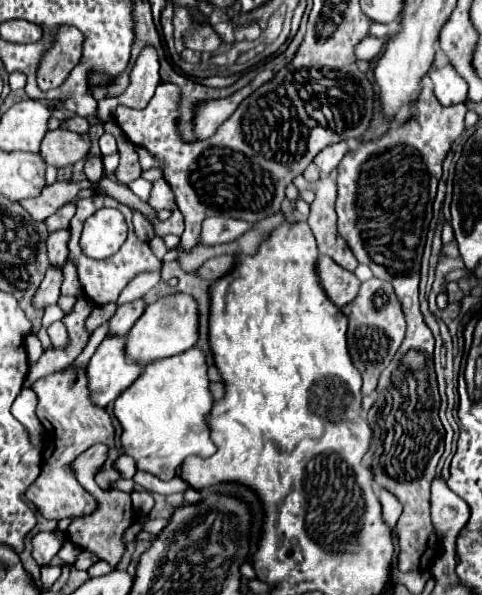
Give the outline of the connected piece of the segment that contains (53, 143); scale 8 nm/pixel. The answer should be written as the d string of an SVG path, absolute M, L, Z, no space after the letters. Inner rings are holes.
M67 129L47 131L39 153L47 165L67 167L67 165L73 165L75 161L87 157L89 137L81 135L81 133L67 131Z

